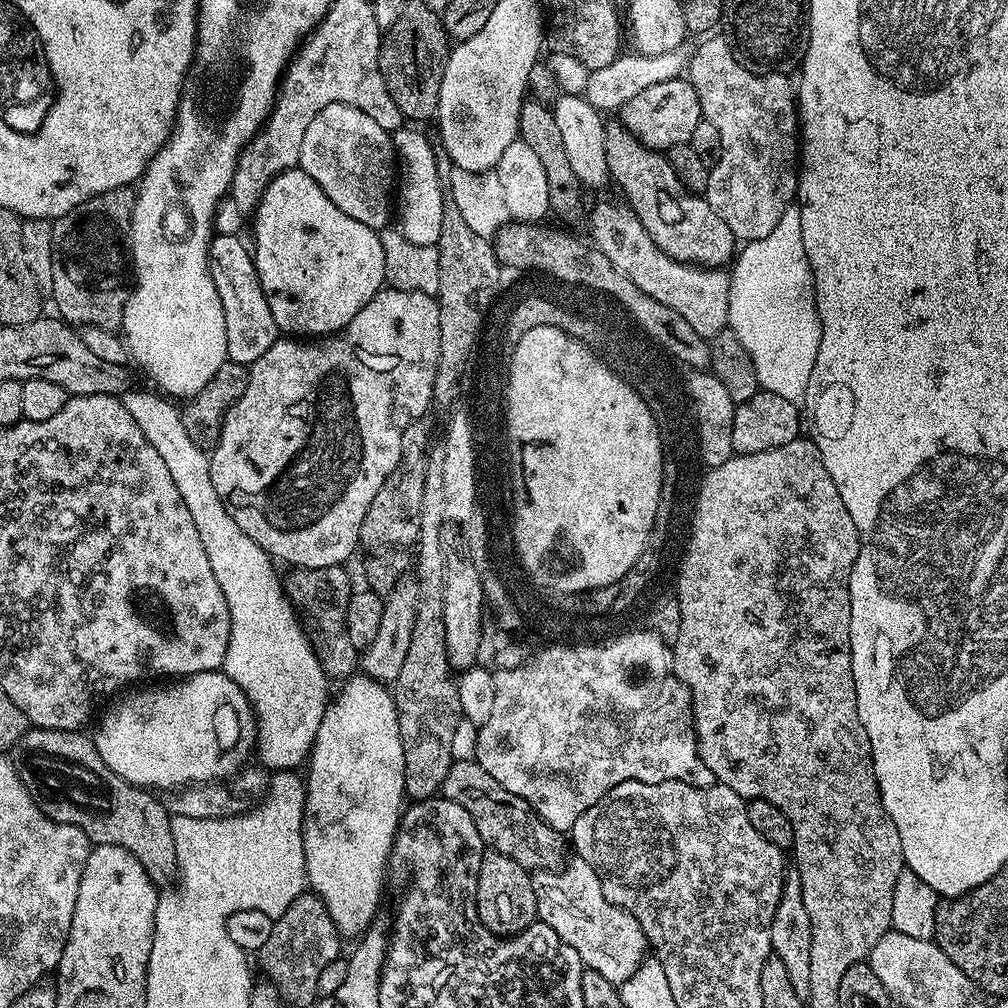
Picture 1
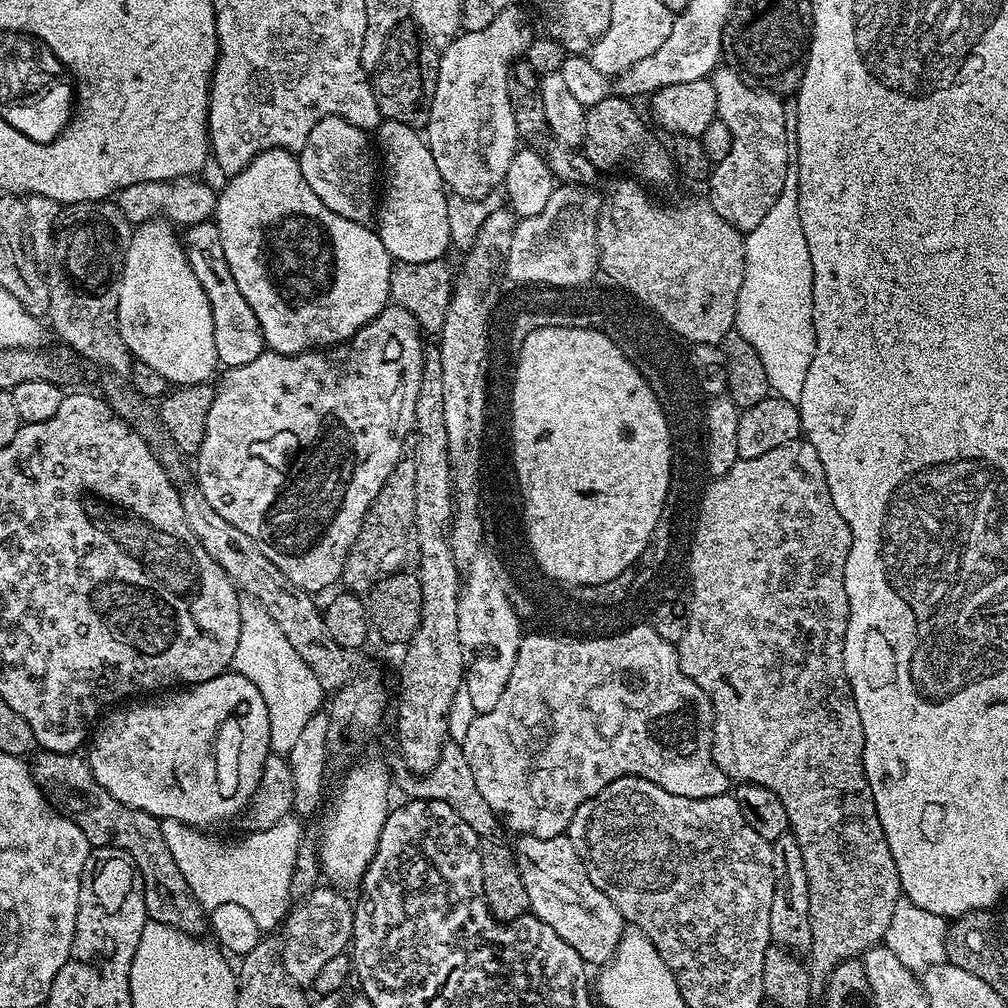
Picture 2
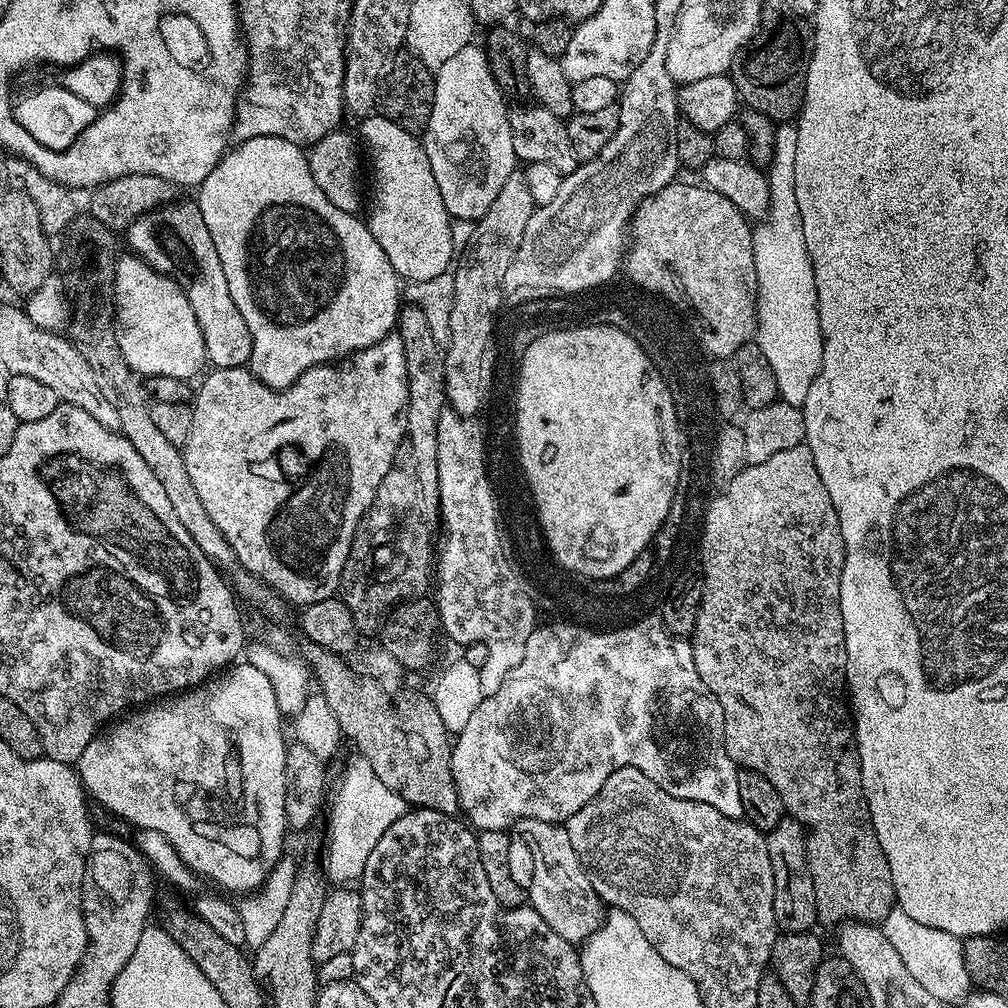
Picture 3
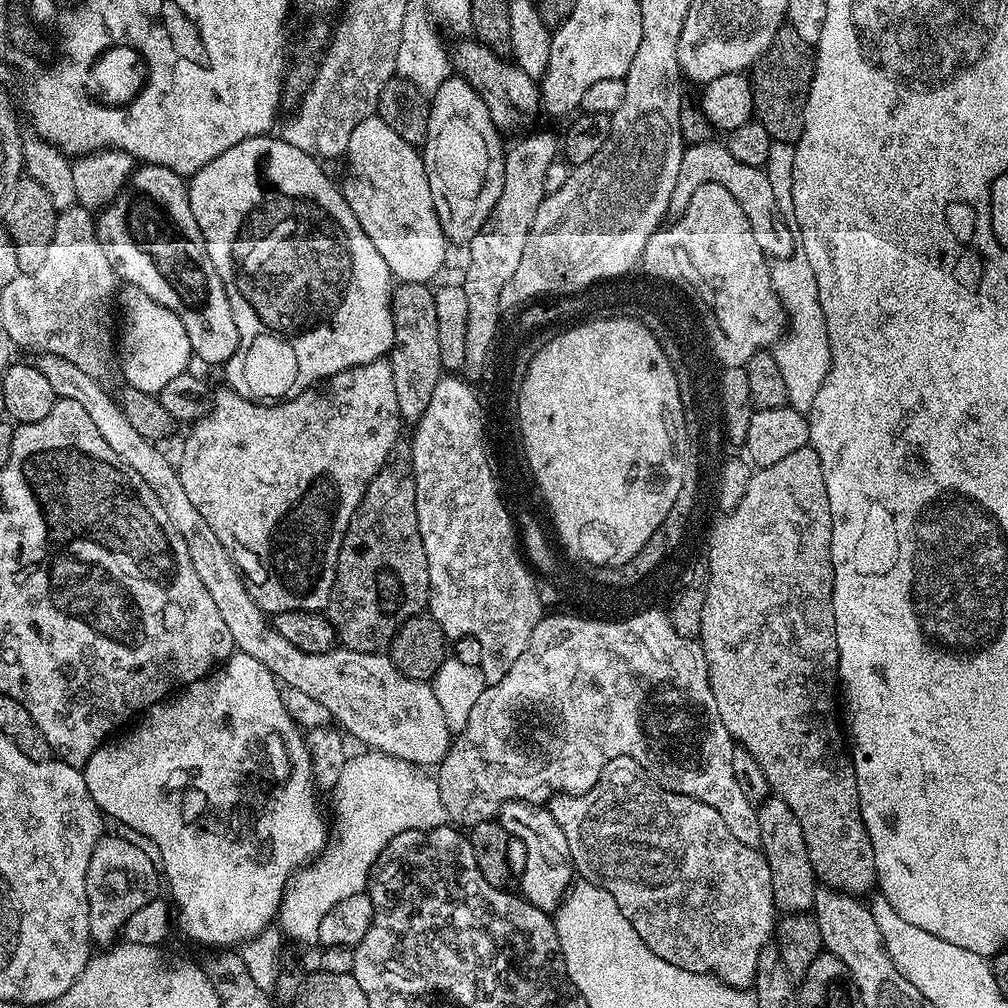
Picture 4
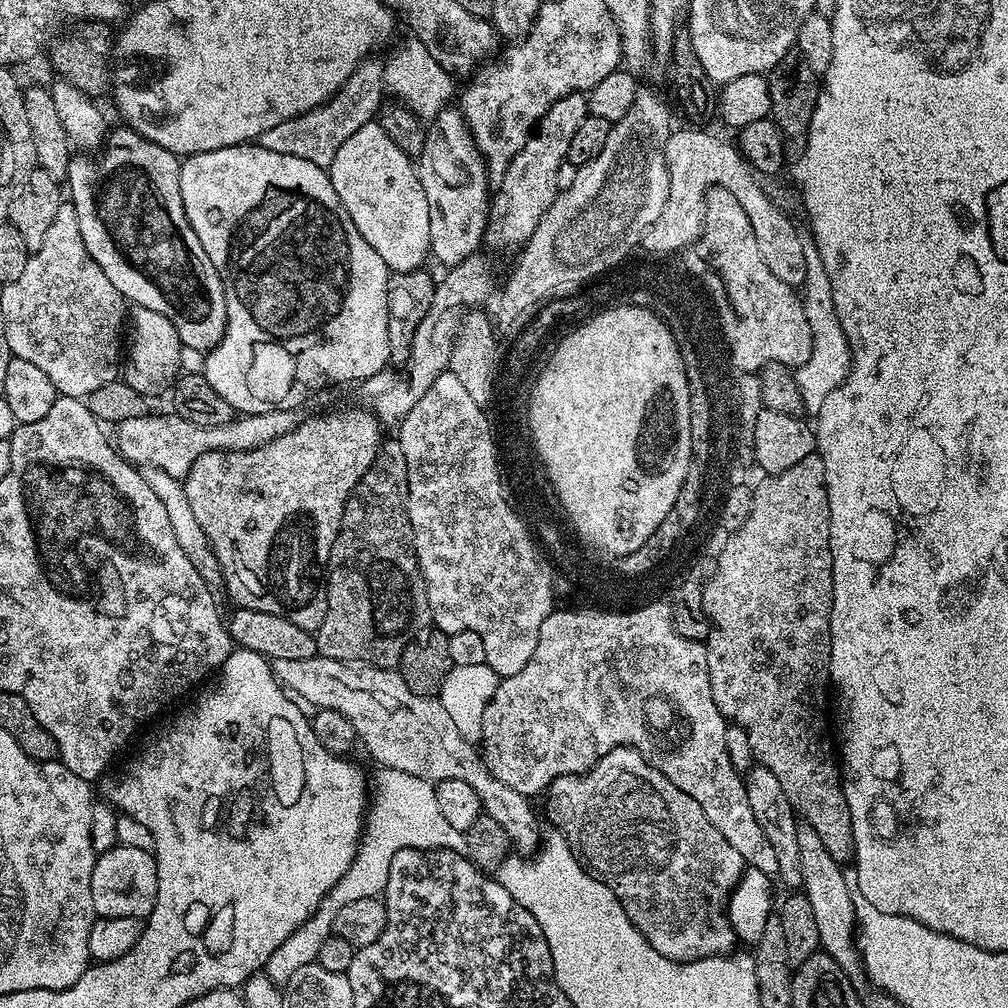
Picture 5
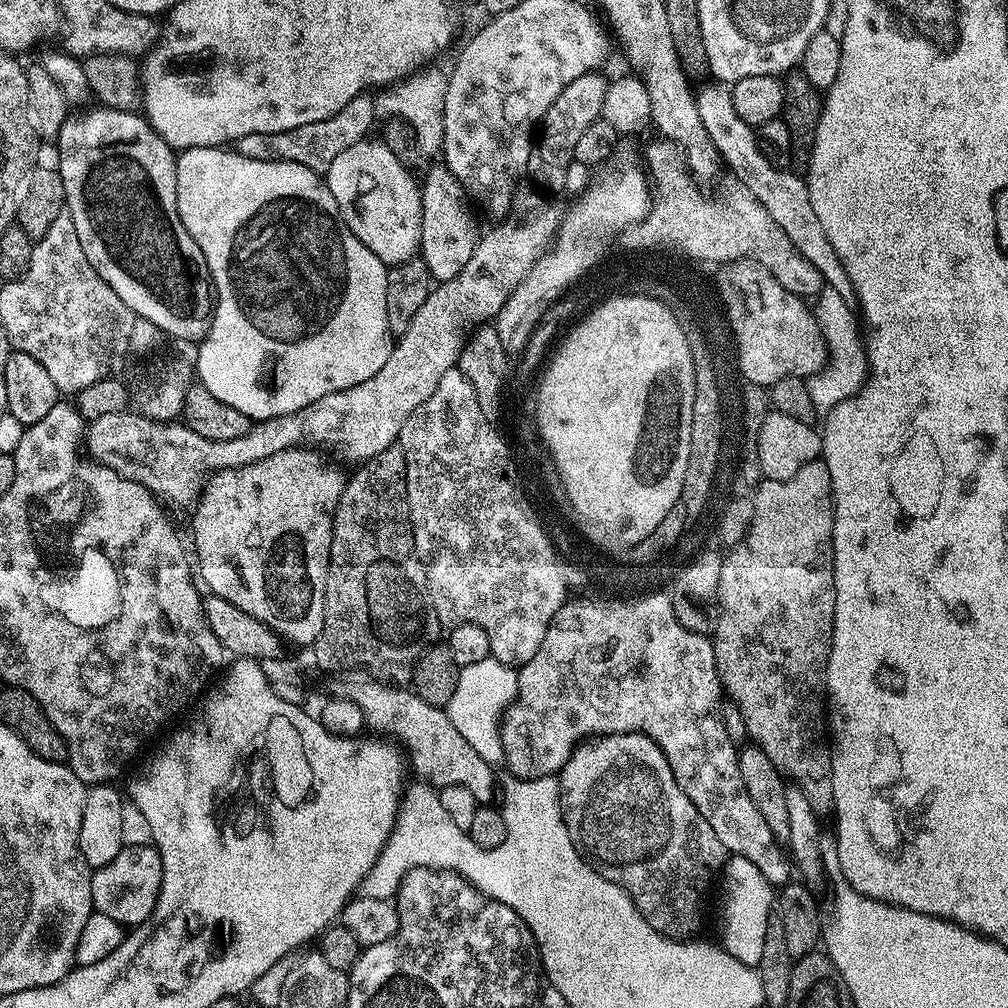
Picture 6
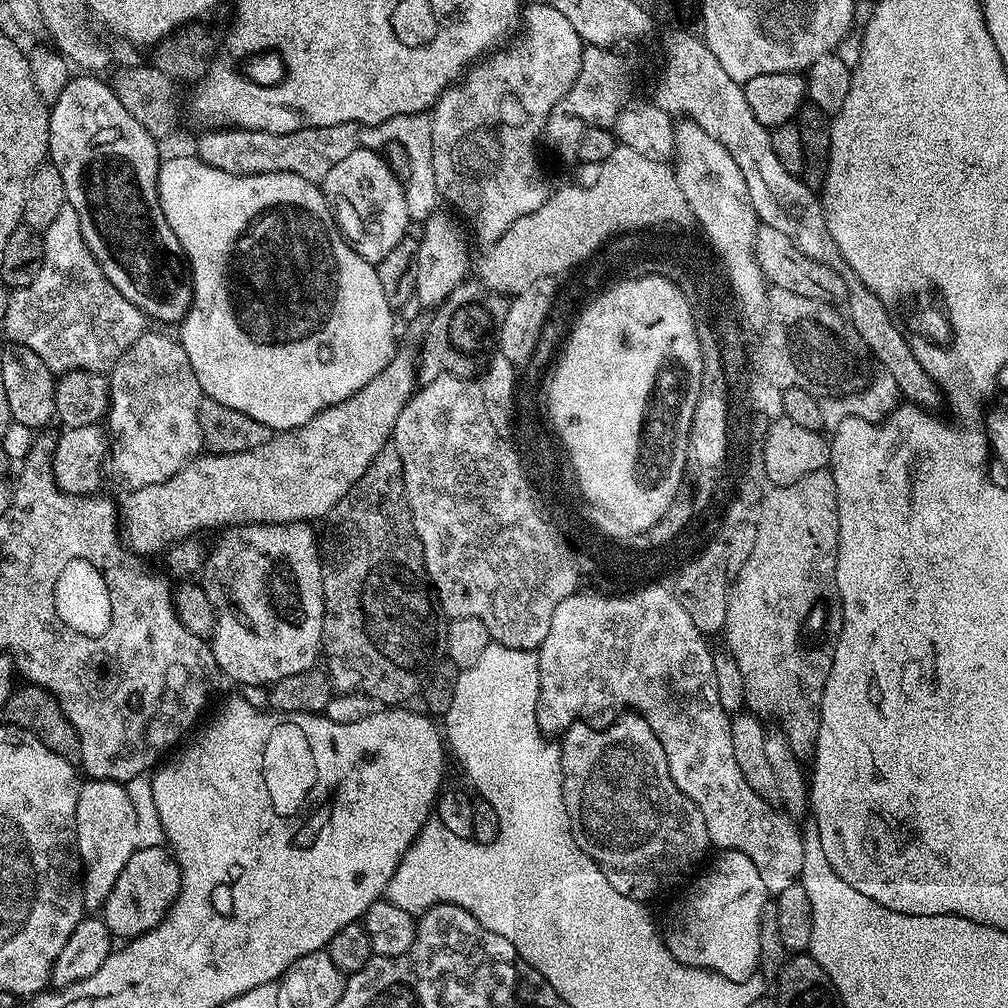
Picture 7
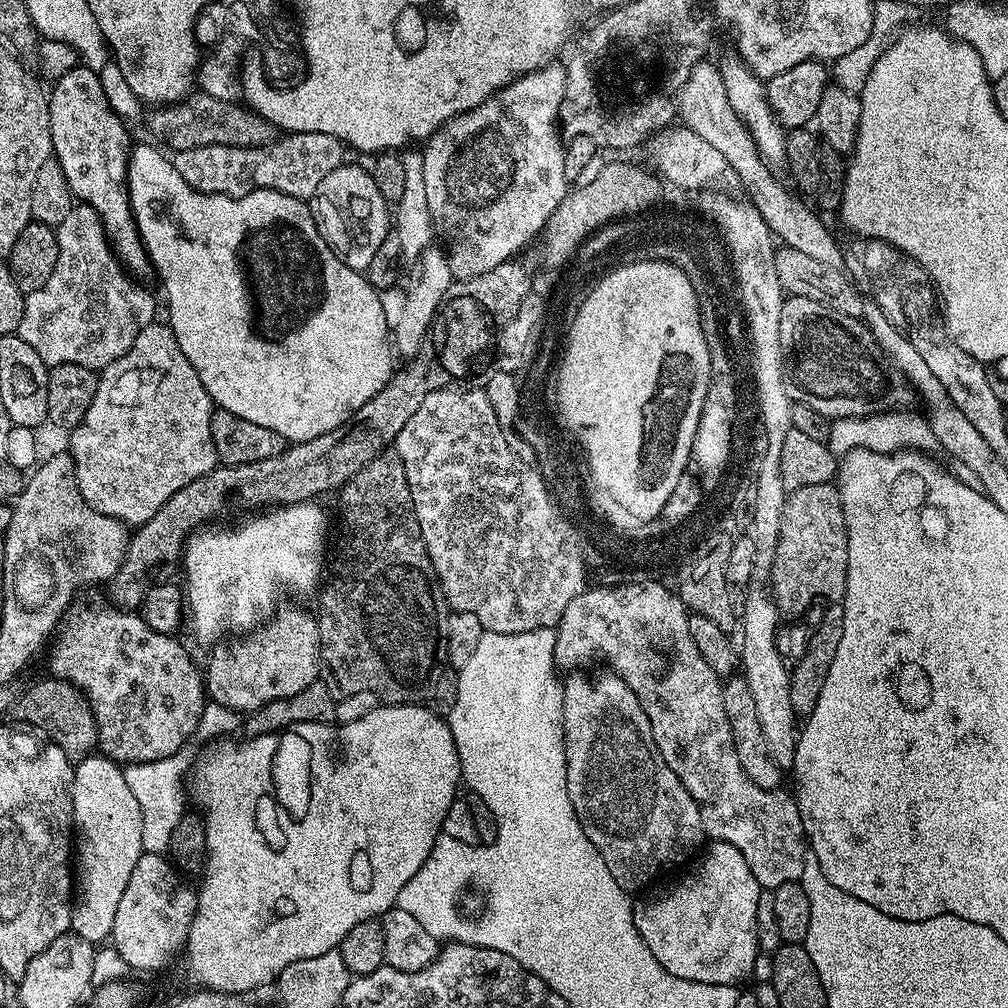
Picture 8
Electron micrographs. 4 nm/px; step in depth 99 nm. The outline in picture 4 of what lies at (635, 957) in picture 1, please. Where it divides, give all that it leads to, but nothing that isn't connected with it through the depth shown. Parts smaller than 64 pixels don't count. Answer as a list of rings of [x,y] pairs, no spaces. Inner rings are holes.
[[[511,800],[502,805],[498,819],[509,837],[515,841],[508,845],[509,861],[516,865],[524,860],[524,865],[520,868],[519,891],[535,908],[540,908],[549,914],[555,913],[574,883],[572,855],[566,842],[566,834],[562,834],[562,826],[554,822],[552,813],[547,807],[527,804],[521,800]]]

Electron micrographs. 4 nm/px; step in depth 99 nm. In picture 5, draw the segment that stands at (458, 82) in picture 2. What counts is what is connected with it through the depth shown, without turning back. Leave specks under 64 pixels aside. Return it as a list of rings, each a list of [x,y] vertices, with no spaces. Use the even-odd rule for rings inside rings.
[[[459,107],[443,108],[430,124],[430,135],[424,142],[424,155],[418,164],[423,173],[426,202],[430,202],[430,256],[451,266],[467,256],[475,256],[484,244],[490,207],[490,181],[484,156],[474,142],[472,132]],[[436,175],[448,188],[436,188]]]

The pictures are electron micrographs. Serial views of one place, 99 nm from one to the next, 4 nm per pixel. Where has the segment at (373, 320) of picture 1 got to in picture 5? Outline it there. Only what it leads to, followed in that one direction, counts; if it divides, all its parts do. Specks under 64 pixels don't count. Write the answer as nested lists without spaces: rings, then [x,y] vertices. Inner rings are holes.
[[[371,411],[364,412],[328,412],[325,416],[312,416],[301,419],[294,430],[274,438],[269,444],[263,444],[260,448],[251,448],[248,452],[207,452],[202,454],[190,466],[188,475],[182,483],[186,490],[186,498],[190,498],[190,510],[194,510],[194,518],[198,518],[198,526],[206,534],[208,543],[212,545],[214,554],[220,563],[220,571],[224,574],[223,587],[228,588],[228,596],[233,600],[233,605],[250,610],[258,610],[266,614],[278,614],[290,618],[294,626],[302,626],[302,630],[315,633],[322,626],[322,618],[326,618],[326,586],[328,578],[326,569],[330,558],[330,546],[334,546],[334,538],[340,529],[340,519],[344,513],[344,503],[350,498],[354,486],[370,470],[370,462],[374,462],[376,449],[382,443],[382,425]]]

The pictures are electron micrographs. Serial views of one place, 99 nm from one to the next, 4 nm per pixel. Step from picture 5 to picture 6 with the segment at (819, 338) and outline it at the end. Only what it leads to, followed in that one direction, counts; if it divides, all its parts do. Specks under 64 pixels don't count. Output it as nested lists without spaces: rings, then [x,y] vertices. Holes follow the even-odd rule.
[[[825,287],[819,296],[815,297],[814,310],[818,314],[821,323],[824,324],[825,331],[828,331],[828,338],[832,343],[832,349],[836,360],[833,370],[824,373],[824,377],[813,378],[810,390],[810,398],[814,401],[817,413],[827,414],[834,406],[838,406],[843,400],[849,400],[851,396],[856,396],[861,392],[866,384],[867,376],[870,372],[867,359],[867,349],[865,343],[860,340],[860,324],[856,321],[853,305],[838,294],[838,290]]]

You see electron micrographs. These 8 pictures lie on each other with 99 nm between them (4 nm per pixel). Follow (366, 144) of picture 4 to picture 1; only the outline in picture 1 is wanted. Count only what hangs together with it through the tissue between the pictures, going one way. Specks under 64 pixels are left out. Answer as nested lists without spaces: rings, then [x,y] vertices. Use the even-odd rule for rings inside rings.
[[[401,126],[391,133],[392,151],[398,157],[398,203],[394,212],[400,215],[398,231],[415,244],[436,244],[442,234],[442,214],[446,188],[438,174],[434,144],[416,126]]]

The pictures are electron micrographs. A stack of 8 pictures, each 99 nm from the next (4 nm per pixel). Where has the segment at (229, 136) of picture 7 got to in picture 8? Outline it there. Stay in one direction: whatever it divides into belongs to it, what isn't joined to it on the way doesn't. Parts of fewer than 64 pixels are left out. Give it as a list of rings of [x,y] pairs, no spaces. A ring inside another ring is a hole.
[[[289,132],[273,140],[272,143],[263,144],[257,148],[243,148],[242,146],[200,146],[198,150],[182,150],[181,152],[175,153],[174,163],[178,170],[178,174],[182,174],[182,178],[186,178],[188,185],[199,192],[217,192],[223,196],[245,196],[254,190],[262,190],[265,188],[266,190],[278,190],[282,194],[290,194],[299,200],[308,200],[309,198],[315,197],[318,186],[322,186],[322,178],[326,178],[326,174],[330,174],[330,170],[338,170],[338,166],[345,163],[346,156],[344,156],[344,152],[346,153],[346,145],[344,141],[334,138],[332,134],[318,134],[317,132]]]

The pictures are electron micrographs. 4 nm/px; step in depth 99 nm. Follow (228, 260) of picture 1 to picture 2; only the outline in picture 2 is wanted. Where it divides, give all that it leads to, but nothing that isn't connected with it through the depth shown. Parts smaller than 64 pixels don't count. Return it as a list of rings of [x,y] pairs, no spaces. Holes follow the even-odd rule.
[[[215,223],[188,226],[183,233],[182,243],[186,258],[194,270],[194,278],[202,282],[202,290],[206,290],[206,298],[210,302],[217,361],[225,369],[241,368],[246,366],[246,362],[254,362],[254,358],[266,351],[264,335],[258,326],[258,318],[254,318],[254,310],[250,310],[250,302],[242,298],[242,290],[238,290],[238,282],[234,282],[234,274],[230,274],[226,253],[222,250],[222,238]]]

